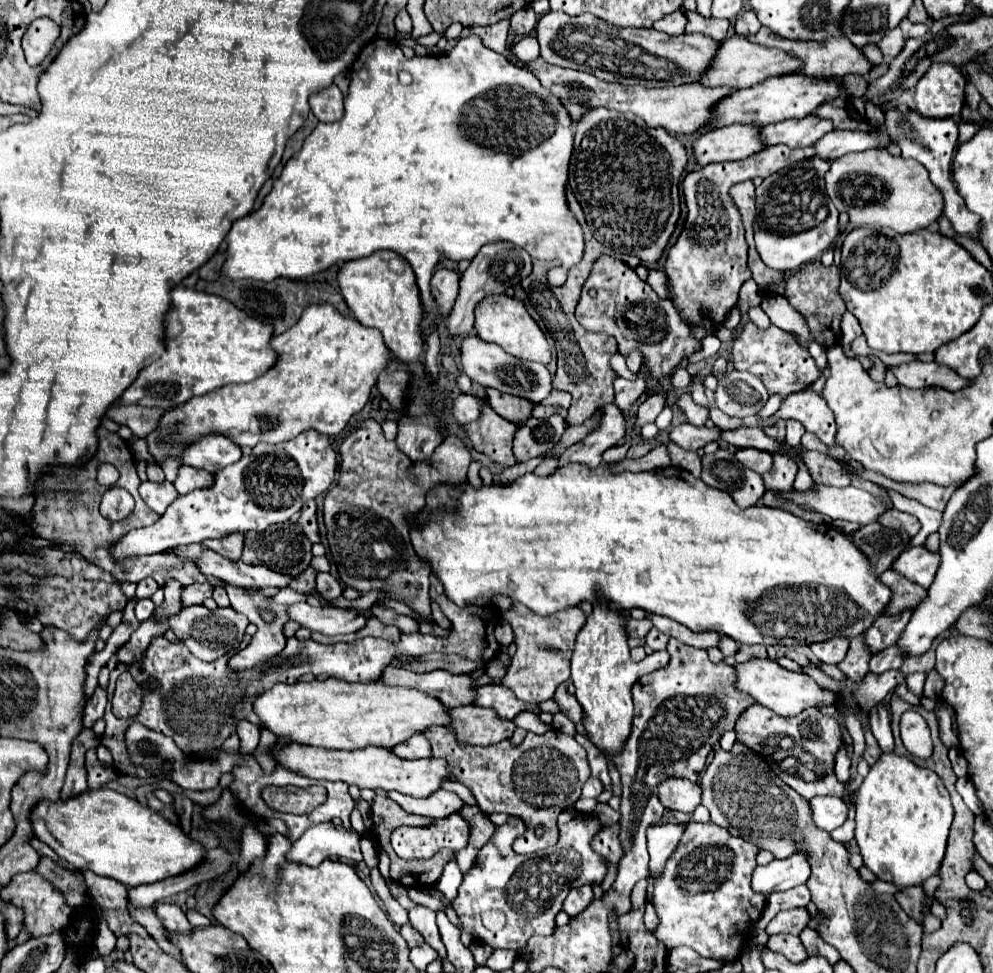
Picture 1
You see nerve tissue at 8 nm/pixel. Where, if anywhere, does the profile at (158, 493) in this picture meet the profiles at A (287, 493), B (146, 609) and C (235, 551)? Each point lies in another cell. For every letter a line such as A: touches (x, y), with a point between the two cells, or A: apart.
A: touches (170, 505)
B: apart
C: apart

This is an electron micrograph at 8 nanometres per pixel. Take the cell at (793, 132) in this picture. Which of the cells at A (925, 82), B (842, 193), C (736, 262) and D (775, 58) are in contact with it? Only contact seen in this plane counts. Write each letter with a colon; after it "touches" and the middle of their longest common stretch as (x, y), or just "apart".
A: apart
B: apart
C: touches (788, 146)
D: apart

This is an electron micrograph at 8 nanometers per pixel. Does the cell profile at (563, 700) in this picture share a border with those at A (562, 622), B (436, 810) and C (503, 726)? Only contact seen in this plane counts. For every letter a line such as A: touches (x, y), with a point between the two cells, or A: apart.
A: touches (556, 688)
B: apart
C: apart

